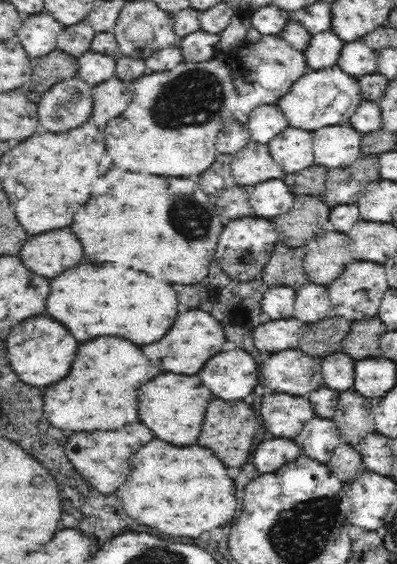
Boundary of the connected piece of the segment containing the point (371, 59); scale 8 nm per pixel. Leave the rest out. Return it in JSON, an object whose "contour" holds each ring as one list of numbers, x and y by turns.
{"contour":[[357,39,353,43,345,43,337,65,349,75,367,75,375,73,377,55,362,39]]}

